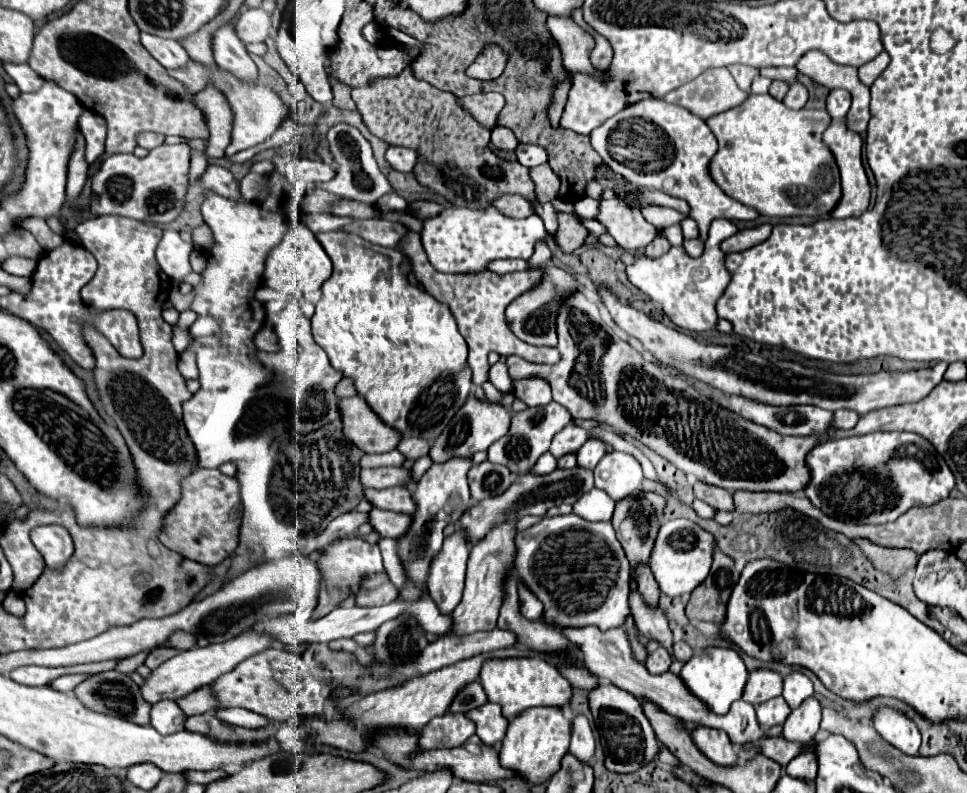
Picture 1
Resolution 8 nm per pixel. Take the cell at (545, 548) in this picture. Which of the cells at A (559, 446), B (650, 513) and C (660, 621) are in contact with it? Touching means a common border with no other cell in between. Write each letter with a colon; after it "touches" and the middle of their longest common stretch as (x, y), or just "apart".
A: apart
B: touches (625, 554)
C: touches (629, 604)

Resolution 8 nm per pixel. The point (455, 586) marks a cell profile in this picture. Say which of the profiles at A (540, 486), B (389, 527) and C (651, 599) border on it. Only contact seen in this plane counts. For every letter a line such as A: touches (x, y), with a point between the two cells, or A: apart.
A: touches (465, 533)
B: apart
C: apart

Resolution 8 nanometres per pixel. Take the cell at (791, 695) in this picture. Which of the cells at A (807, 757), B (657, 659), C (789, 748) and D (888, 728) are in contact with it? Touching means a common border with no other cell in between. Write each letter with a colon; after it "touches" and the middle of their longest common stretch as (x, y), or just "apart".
A: apart
B: apart
C: apart
D: apart

